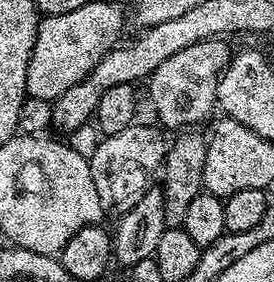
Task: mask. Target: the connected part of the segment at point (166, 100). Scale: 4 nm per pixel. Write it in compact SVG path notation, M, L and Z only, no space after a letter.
M215 37L190 45L174 53L154 70L147 80L148 95L159 119L157 122L171 131L190 129L202 124L216 111L219 78L232 58L225 40Z

